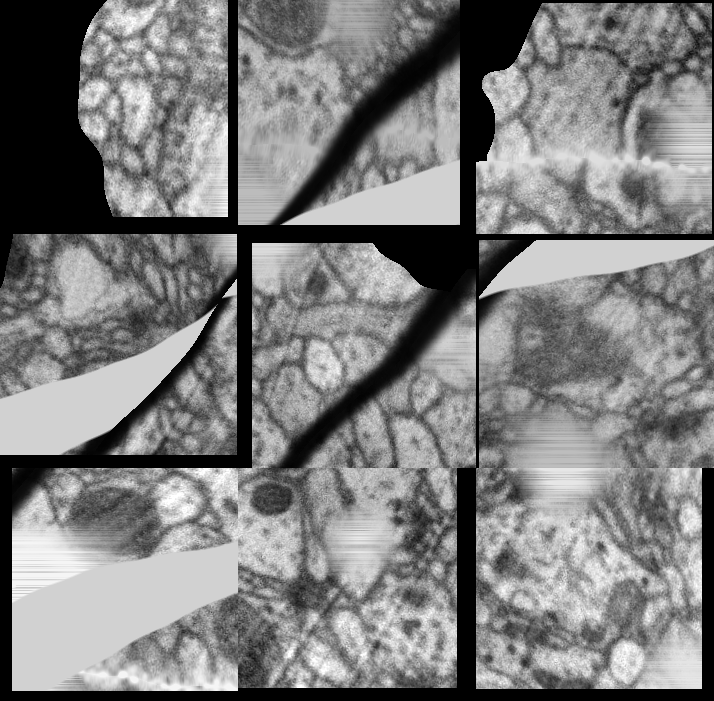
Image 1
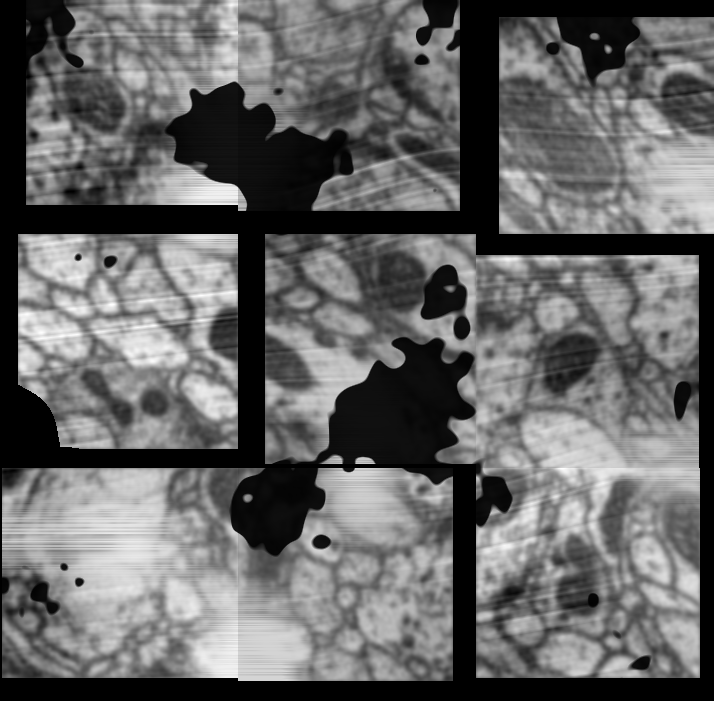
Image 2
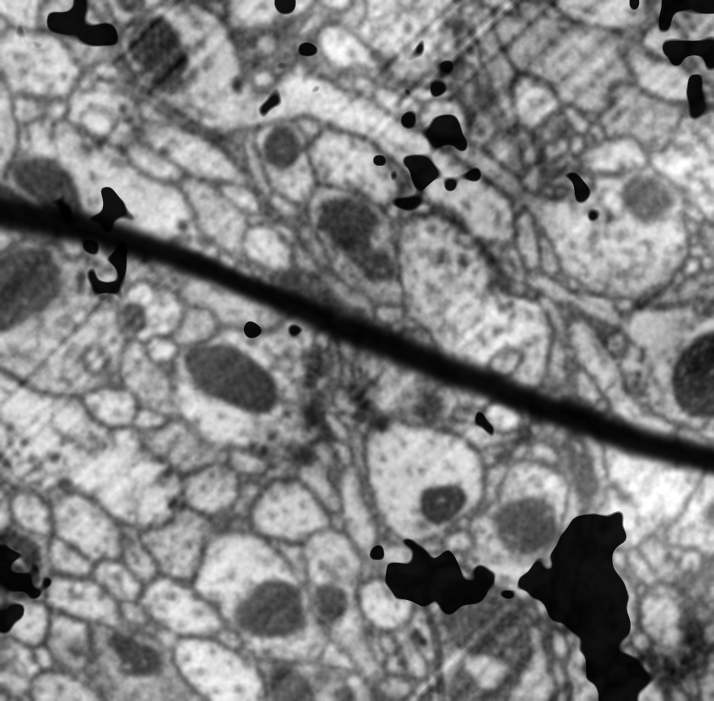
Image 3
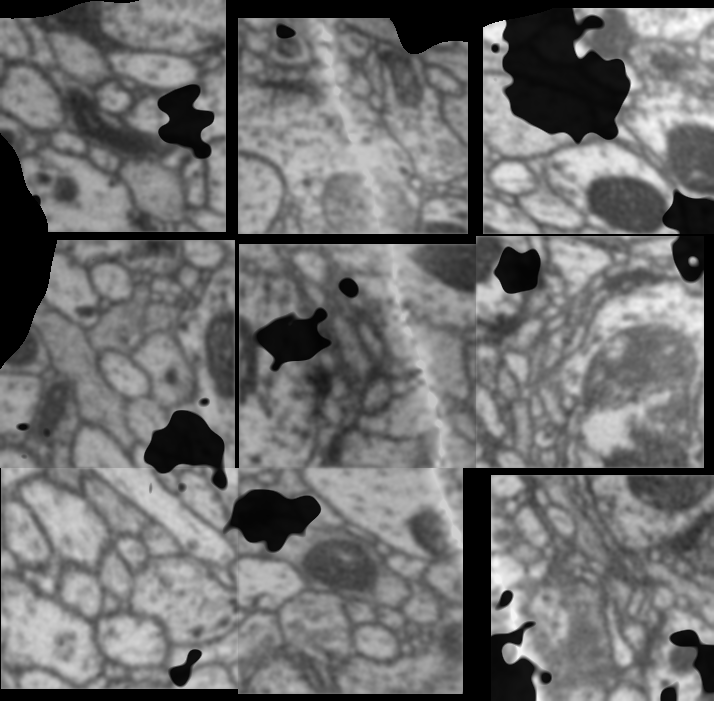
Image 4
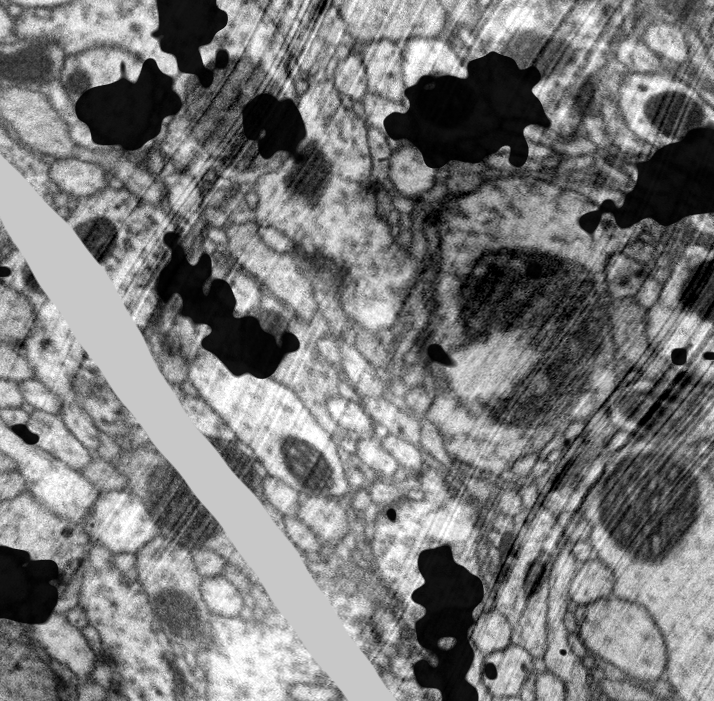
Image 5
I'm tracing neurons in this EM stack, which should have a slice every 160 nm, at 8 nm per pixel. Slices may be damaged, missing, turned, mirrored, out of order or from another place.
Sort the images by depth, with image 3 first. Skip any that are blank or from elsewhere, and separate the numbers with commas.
3, 2, 1, 5, 4

